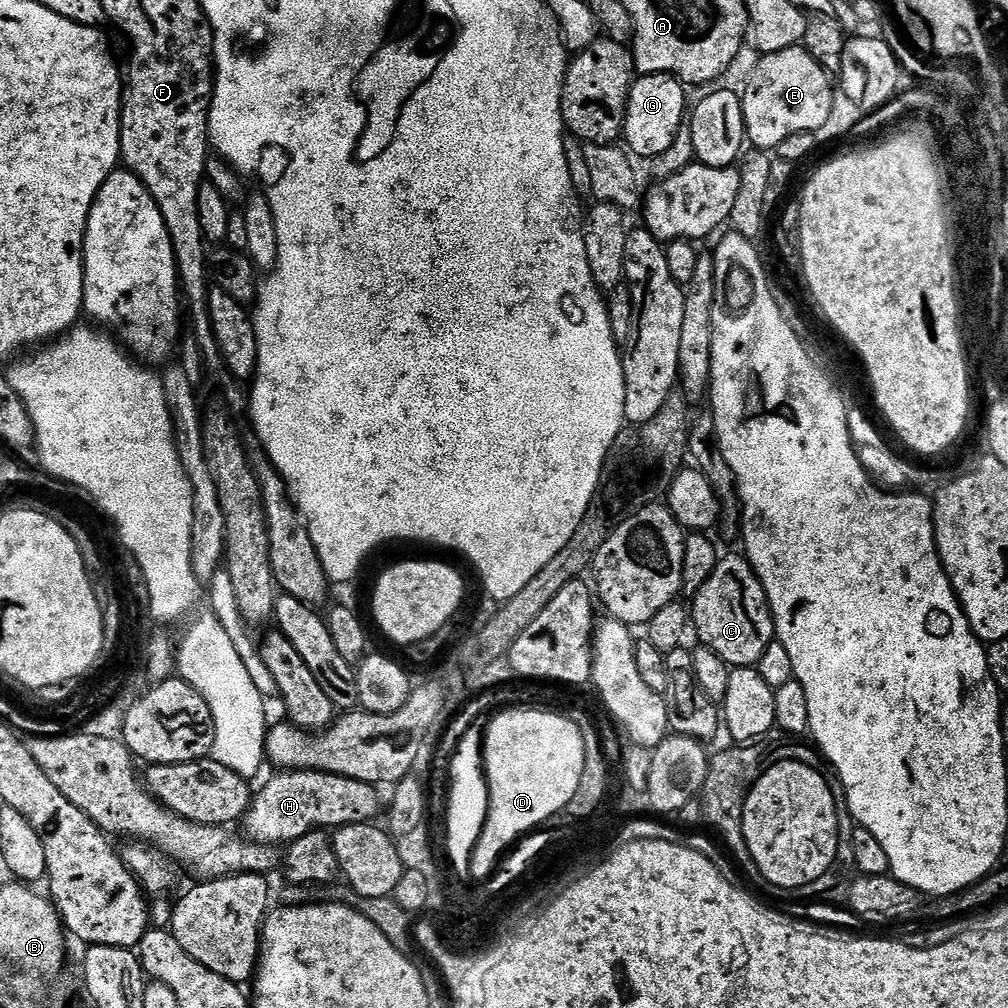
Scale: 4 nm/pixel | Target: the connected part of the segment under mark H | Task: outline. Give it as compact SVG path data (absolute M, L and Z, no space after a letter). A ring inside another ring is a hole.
M284 770L276 776L264 789L257 791L252 797L252 804L242 821L243 831L248 839L259 844L273 846L288 846L292 841L302 838L307 832L316 829L335 830L342 826L369 823L376 817L380 806L377 787L373 784L362 783L358 779L348 779L345 776L335 776L329 772L297 772Z

